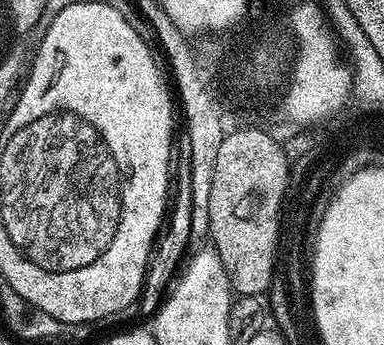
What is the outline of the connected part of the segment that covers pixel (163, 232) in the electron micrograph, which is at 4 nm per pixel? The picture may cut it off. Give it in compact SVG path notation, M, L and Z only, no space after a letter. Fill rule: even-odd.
M185 134L175 135L168 150L168 207L166 218L158 229L158 236L150 250L150 257L146 263L146 273L142 279L142 294L137 301L136 308L146 315L153 317L158 311L172 281L179 275L184 261L187 259L186 247L191 247L190 229L192 223L192 142Z

